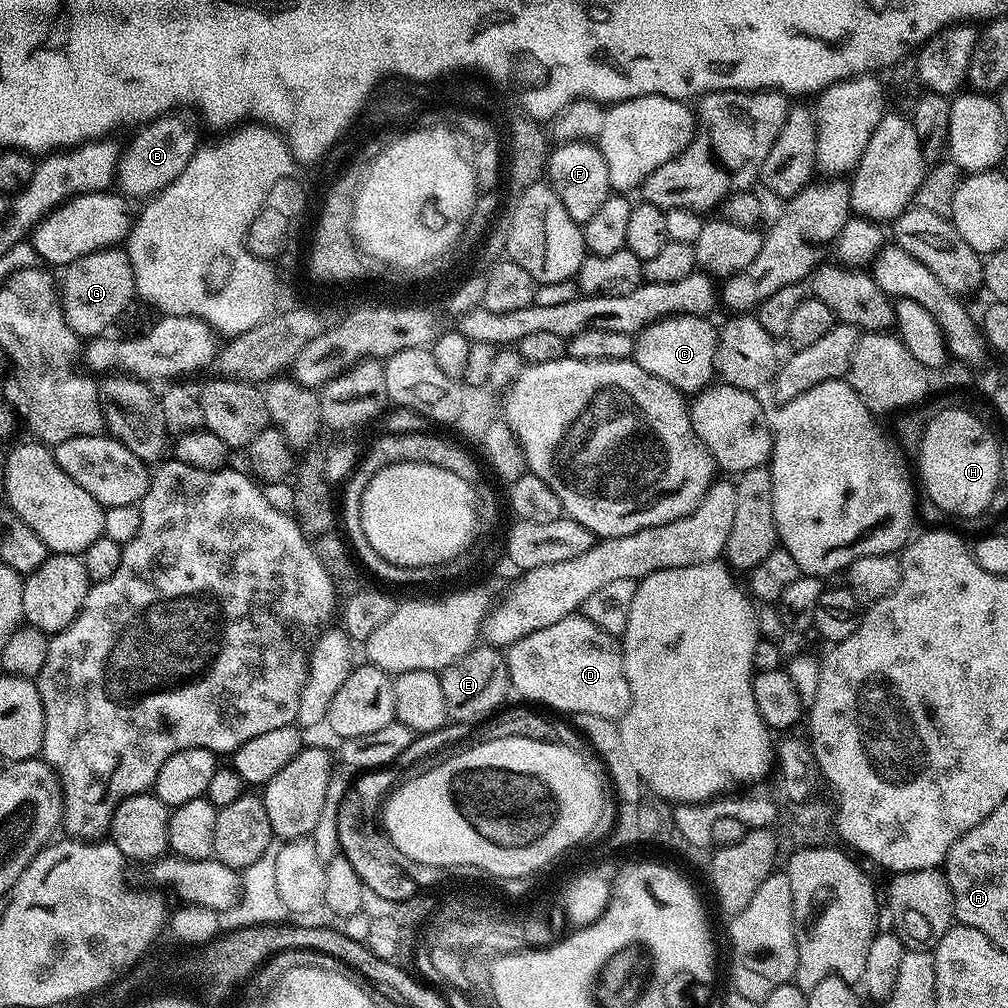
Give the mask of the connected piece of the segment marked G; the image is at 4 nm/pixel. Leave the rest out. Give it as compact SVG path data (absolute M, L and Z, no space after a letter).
M117 246L94 254L86 254L63 269L58 291L62 314L77 337L91 338L109 331L108 328L128 308L136 296L136 283L132 277L132 263L127 251Z

